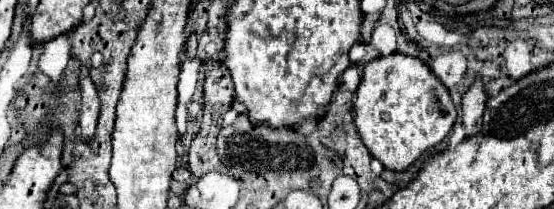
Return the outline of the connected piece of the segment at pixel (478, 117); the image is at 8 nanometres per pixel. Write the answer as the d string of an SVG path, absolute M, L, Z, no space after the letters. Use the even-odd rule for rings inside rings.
M476 80L468 92L462 96L462 122L466 128L466 136L474 136L480 126L482 126L482 114L484 114L484 106L486 106L486 90L482 80Z

